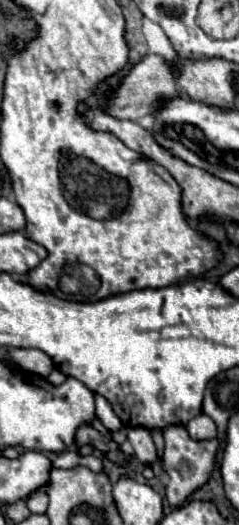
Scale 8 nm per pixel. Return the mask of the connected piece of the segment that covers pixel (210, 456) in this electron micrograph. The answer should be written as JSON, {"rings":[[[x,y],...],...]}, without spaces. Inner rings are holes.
{"rings":[[[170,425],[163,430],[165,437],[165,457],[163,457],[163,467],[165,473],[169,475],[167,483],[167,499],[171,507],[179,507],[197,487],[201,487],[215,465],[215,453],[217,453],[217,439],[213,441],[191,441],[183,425]]]}

